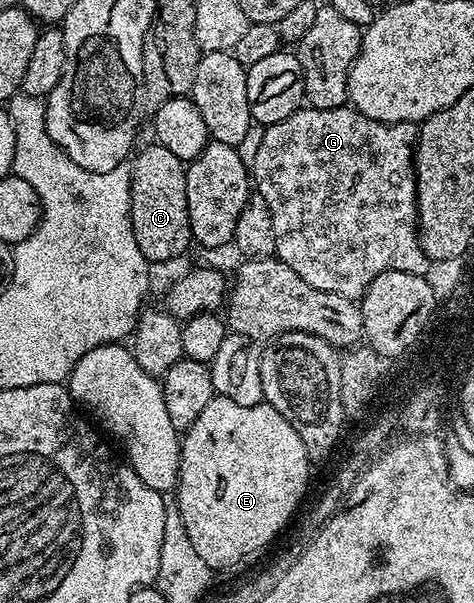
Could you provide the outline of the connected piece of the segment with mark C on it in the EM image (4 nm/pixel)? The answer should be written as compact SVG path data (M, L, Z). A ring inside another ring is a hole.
M150 143L146 149L139 149L137 158L136 153L132 158L129 175L129 218L135 243L150 263L173 261L183 256L193 241L187 207L187 165L162 145Z

